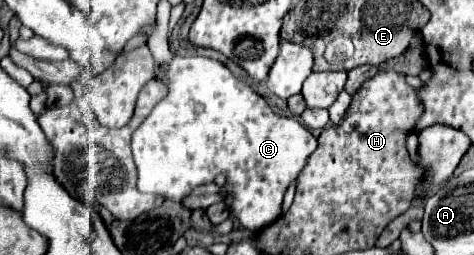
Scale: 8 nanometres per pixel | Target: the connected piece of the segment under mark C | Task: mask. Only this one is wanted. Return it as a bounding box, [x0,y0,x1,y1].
[131,55,317,233]

